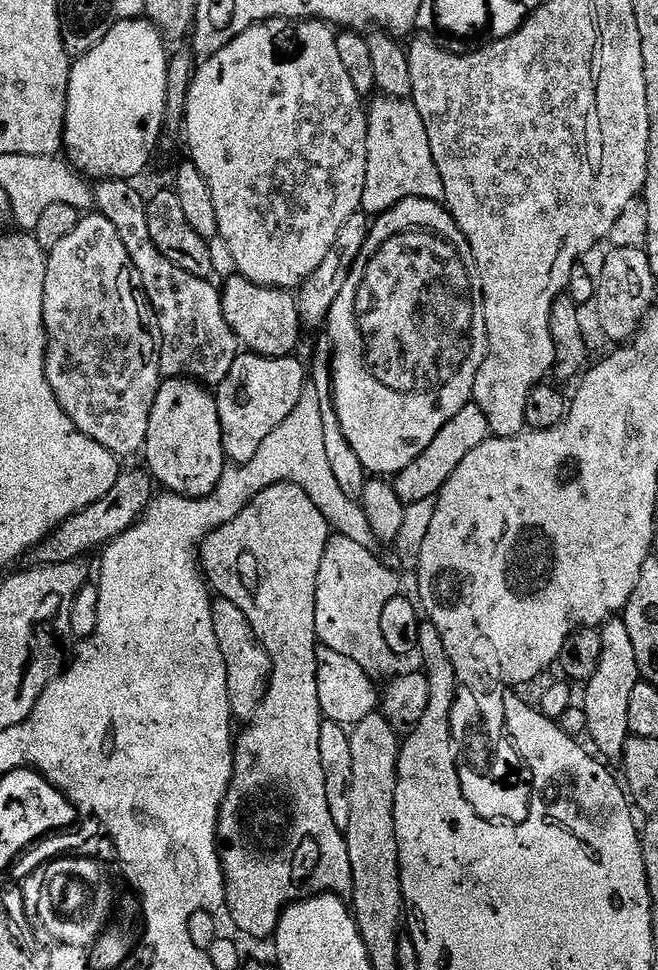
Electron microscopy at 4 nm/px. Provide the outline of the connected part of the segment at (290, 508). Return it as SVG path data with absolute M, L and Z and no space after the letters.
M275 484L270 486L266 490L262 490L252 500L251 504L248 504L242 510L242 514L238 514L238 518L229 520L221 523L219 528L216 528L209 536L204 540L204 543L200 545L198 549L198 563L202 569L203 575L206 577L207 583L210 585L211 591L215 593L219 599L229 600L234 602L234 606L238 606L238 610L242 610L242 614L246 614L246 618L250 622L250 626L254 630L254 634L260 640L260 645L267 650L270 654L270 662L272 663L272 677L268 679L268 689L266 690L266 698L262 702L262 706L258 710L258 714L253 720L247 721L243 725L244 733L237 735L234 740L234 755L232 757L232 781L228 787L228 792L224 796L224 801L220 808L220 817L217 818L217 834L216 838L219 841L219 853L221 866L224 869L224 880L225 880L225 894L227 896L226 912L232 915L232 920L245 932L248 936L253 936L256 940L264 940L273 935L280 921L280 915L284 913L284 909L289 904L295 904L298 900L309 900L311 896L322 896L325 894L335 894L341 898L351 897L352 894L352 871L350 870L350 854L348 853L348 841L345 833L338 826L334 826L334 818L330 818L330 806L326 802L326 778L322 778L322 754L318 754L318 734L320 733L320 722L322 719L321 710L319 706L318 698L318 676L319 676L319 658L317 656L318 641L316 639L316 619L314 618L314 610L316 609L316 583L318 582L318 570L322 566L322 558L326 554L326 546L328 545L328 537L330 535L330 529L328 529L328 523L330 523L329 517L322 514L322 510L318 510L318 506L314 506L314 502L310 502L310 494L306 494L306 490L302 490L297 484Z

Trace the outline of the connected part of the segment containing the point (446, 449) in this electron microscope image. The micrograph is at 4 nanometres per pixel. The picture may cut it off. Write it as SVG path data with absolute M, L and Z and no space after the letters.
M469 402L442 428L434 442L406 470L396 474L392 482L395 493L405 505L433 499L461 464L462 459L489 439L489 436L490 426L485 412L475 402Z

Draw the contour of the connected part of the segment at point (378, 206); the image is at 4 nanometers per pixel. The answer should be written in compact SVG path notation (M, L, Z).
M383 94L377 95L372 102L367 109L368 157L366 190L362 194L361 209L369 214L388 214L395 204L406 198L443 201L442 174L438 174L438 166L430 150L430 138L426 138L426 126L416 105L411 99Z

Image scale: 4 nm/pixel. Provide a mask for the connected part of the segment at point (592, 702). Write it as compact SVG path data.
M613 618L599 629L602 638L602 654L598 658L598 670L588 683L583 685L584 720L588 723L586 734L596 744L596 751L605 761L619 761L624 755L624 748L630 739L630 694L634 694L634 686L641 683L642 677L638 670L638 658L634 658L634 642L630 642L630 630L626 630L623 619Z

